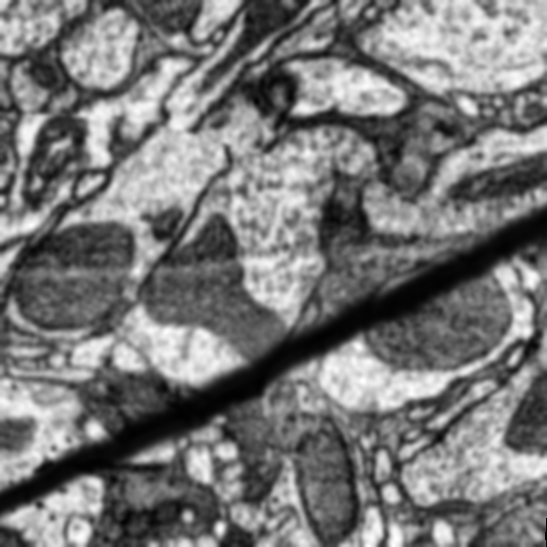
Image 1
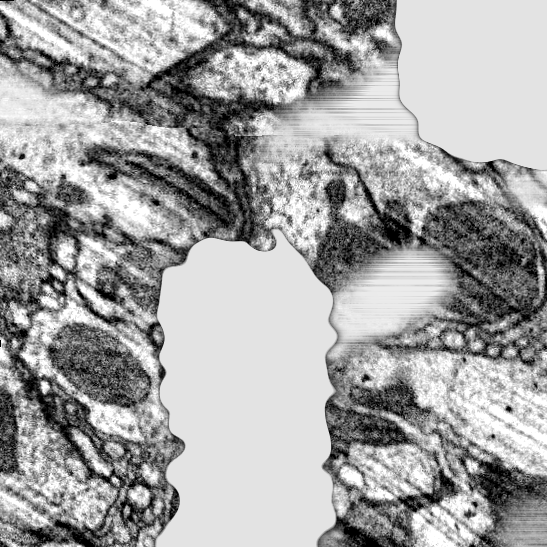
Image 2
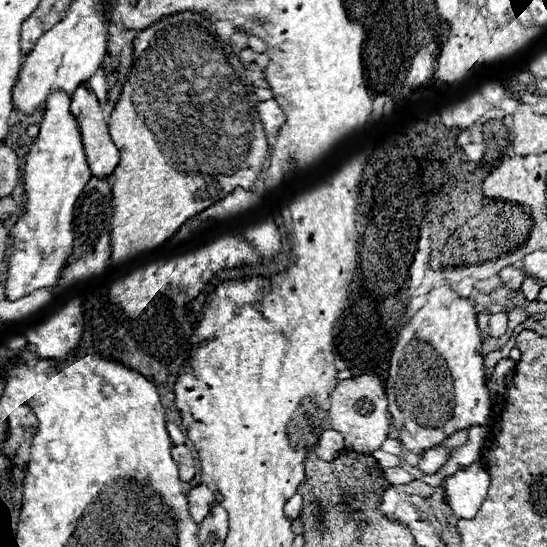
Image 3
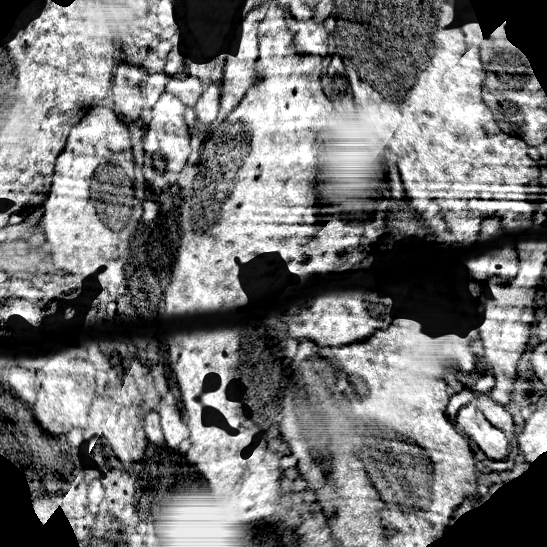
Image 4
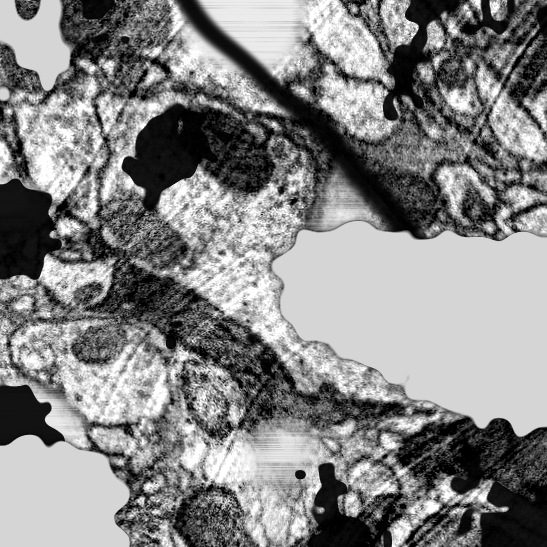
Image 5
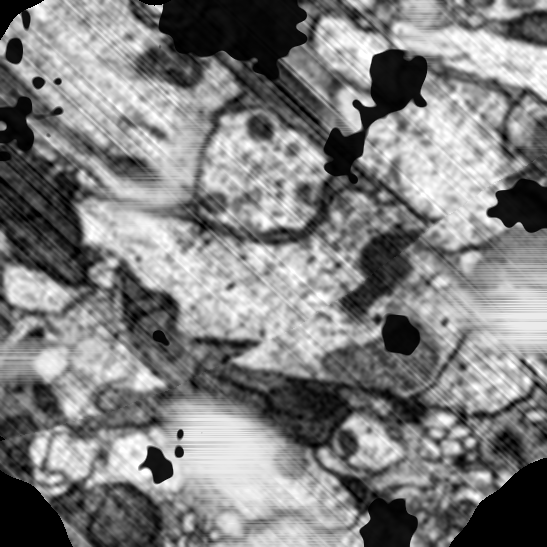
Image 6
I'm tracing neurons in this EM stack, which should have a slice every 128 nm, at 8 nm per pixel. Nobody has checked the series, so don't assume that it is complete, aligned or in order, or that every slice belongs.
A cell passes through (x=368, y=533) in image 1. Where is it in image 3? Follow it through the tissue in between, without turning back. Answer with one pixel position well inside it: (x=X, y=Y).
(x=543, y=263)

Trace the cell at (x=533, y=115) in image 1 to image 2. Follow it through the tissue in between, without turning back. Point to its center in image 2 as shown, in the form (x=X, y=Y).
(x=36, y=73)

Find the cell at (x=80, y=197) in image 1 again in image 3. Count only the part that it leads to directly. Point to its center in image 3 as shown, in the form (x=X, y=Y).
(x=101, y=148)

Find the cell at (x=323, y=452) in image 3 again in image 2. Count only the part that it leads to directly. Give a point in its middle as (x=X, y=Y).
(x=66, y=245)

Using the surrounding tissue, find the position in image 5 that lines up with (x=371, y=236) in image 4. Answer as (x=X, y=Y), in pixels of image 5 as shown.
(x=280, y=159)

